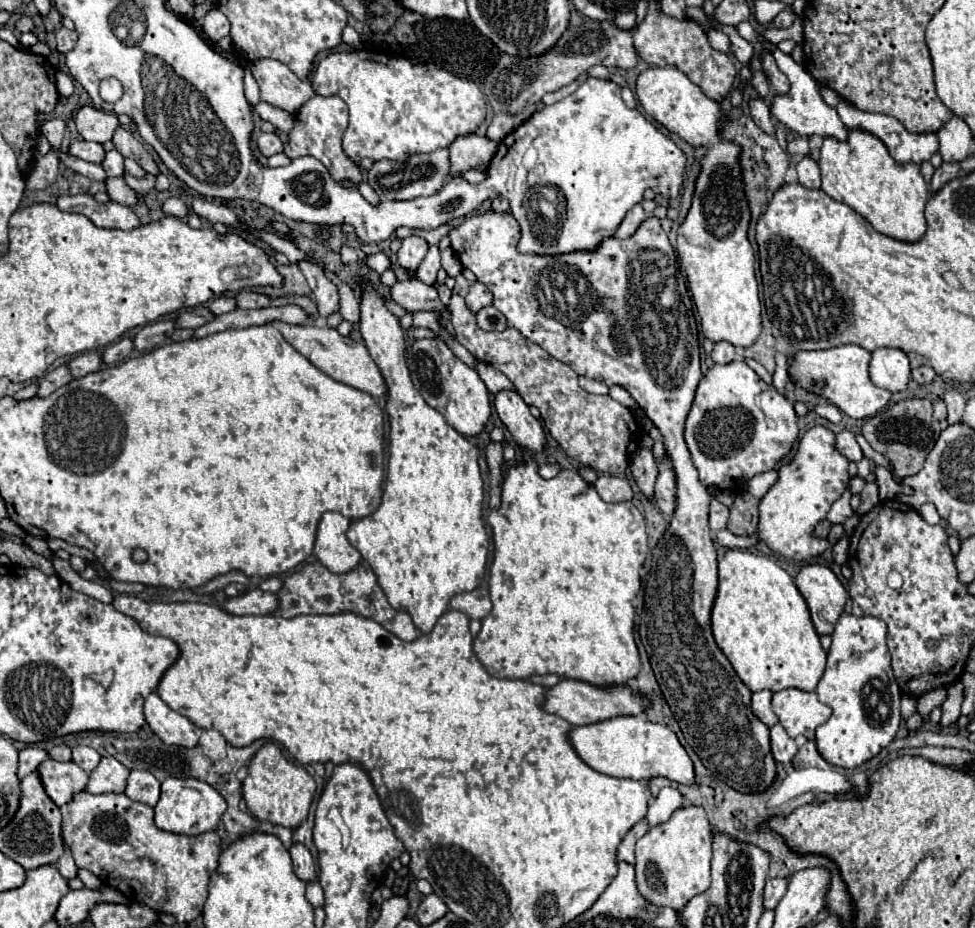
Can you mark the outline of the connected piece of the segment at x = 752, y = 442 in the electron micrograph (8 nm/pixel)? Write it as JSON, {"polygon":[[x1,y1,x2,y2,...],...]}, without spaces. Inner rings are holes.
{"polygon":[[733,361,727,365,713,365,707,375,699,381,693,407,685,423,685,441,699,471,699,481,705,487,729,489,733,493,741,491,745,483,763,471,775,469,775,465,789,453,797,439,797,415,793,403,787,401,773,385,765,383,745,361]]}

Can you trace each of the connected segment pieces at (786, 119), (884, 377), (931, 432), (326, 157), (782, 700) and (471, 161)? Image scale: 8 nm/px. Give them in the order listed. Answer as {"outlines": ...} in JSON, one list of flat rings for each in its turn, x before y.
{"outlines":[[[781,49,773,51,773,57,777,59,777,65,783,73,787,73,789,81,791,81,791,89,787,95,775,95,771,99,771,115,781,121,783,125,787,125,791,131,809,137,809,135,819,135,819,137,835,137,835,139,845,139,847,135,847,127,841,123,837,111,833,107,829,107,821,93,819,93,819,83,805,71,803,65,795,63,791,55,783,53]],[[877,349,871,353,869,377,877,387,883,387,891,393,907,389,911,367,909,359,899,349]],[[903,399,877,413,875,417,869,417,861,433,875,451,883,453,893,463,897,477,903,479,921,471,927,453,933,449,933,443,941,433,941,427,939,421,933,417,933,405,929,399]],[[315,95,305,103,305,107,295,117,295,127,289,131,289,143,285,143,285,155,291,159,301,155,317,157,333,175,335,181,351,179,353,183,361,183,361,169,343,153,341,135,347,127,347,107,337,97,323,97]],[[793,687,773,693,771,707,793,739,797,735,815,739,815,729,831,717,831,709,817,699,815,691,801,691]],[[467,133,459,135,447,149,449,149,447,177,455,177,459,173,465,173,467,169,489,165,497,149,497,141,491,141,489,137,479,133]]]}

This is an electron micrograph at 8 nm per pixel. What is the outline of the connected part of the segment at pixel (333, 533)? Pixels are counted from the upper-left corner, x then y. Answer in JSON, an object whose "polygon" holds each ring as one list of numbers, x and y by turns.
{"polygon":[[333,511,323,513,317,527,315,557,333,573,351,571,361,561,359,551,347,541,347,529,349,519]]}

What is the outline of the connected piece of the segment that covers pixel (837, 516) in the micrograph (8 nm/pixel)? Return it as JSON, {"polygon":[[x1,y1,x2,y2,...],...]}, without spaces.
{"polygon":[[847,487,847,491,845,491,845,493,843,493,835,503,833,503,833,507,829,509,827,519,829,519,831,523,845,523,849,517,857,515,857,511,851,509,849,499,851,499,851,491,849,491,849,487]]}

